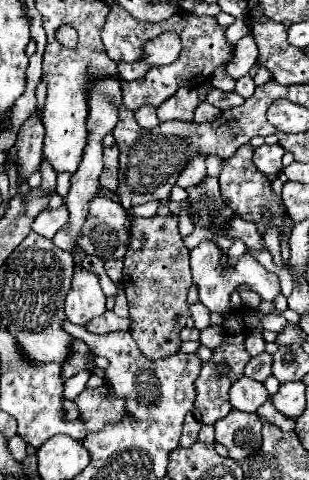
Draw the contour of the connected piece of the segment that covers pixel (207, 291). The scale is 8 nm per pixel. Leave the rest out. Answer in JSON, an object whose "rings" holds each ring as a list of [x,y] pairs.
{"rings":[[[203,240],[197,248],[191,250],[191,274],[193,274],[193,282],[199,286],[199,300],[217,314],[227,314],[229,312],[229,294],[245,284],[251,286],[263,300],[275,300],[281,292],[279,288],[279,278],[271,272],[267,272],[249,252],[245,252],[235,266],[229,264],[221,264],[221,256],[223,250],[215,240]]]}

